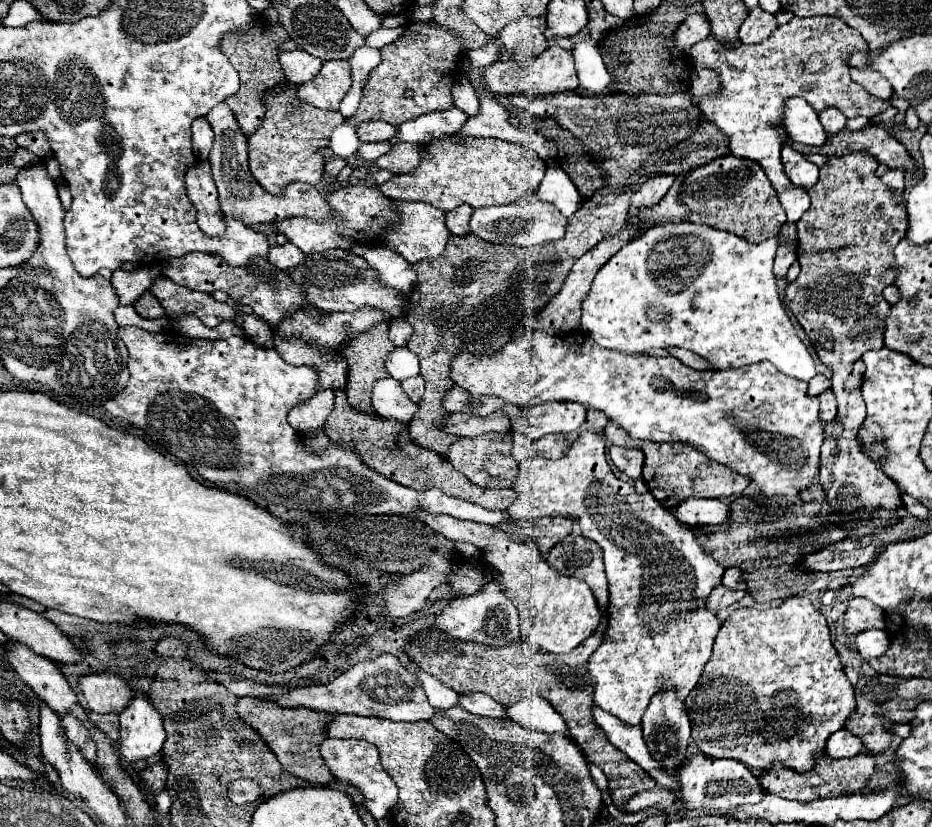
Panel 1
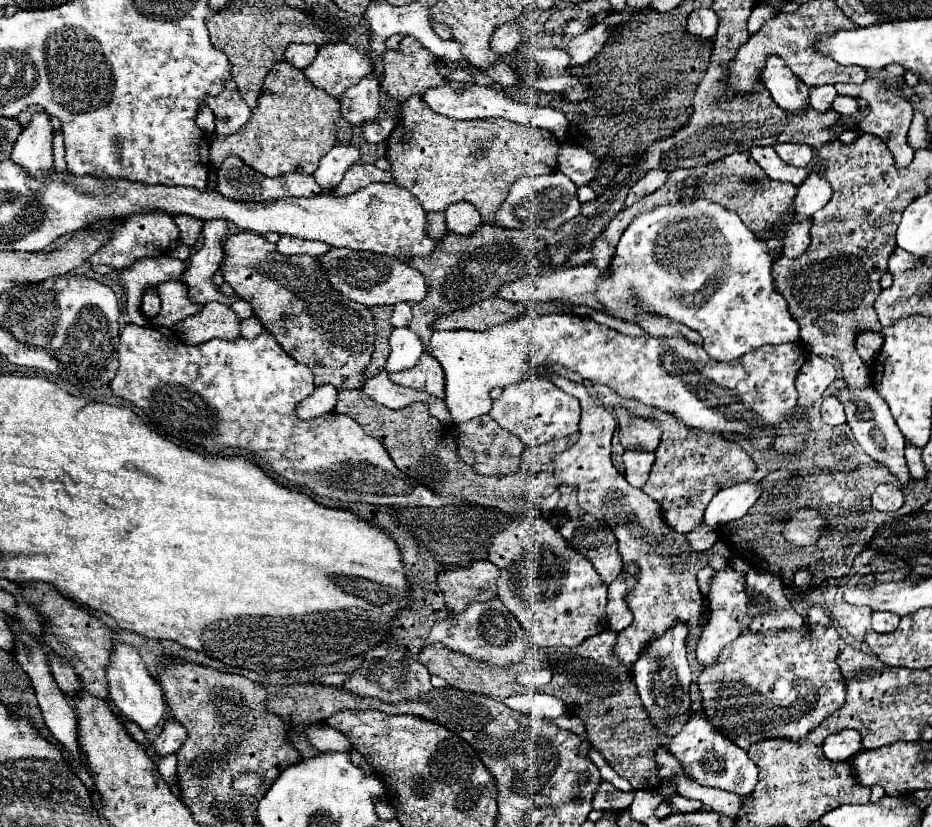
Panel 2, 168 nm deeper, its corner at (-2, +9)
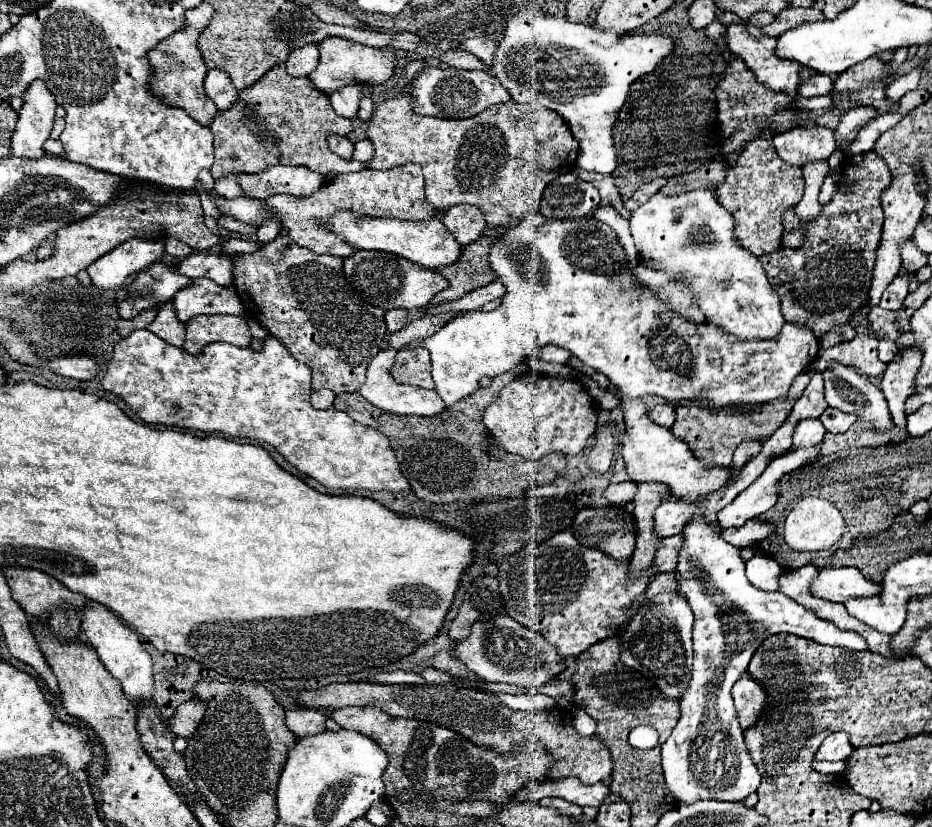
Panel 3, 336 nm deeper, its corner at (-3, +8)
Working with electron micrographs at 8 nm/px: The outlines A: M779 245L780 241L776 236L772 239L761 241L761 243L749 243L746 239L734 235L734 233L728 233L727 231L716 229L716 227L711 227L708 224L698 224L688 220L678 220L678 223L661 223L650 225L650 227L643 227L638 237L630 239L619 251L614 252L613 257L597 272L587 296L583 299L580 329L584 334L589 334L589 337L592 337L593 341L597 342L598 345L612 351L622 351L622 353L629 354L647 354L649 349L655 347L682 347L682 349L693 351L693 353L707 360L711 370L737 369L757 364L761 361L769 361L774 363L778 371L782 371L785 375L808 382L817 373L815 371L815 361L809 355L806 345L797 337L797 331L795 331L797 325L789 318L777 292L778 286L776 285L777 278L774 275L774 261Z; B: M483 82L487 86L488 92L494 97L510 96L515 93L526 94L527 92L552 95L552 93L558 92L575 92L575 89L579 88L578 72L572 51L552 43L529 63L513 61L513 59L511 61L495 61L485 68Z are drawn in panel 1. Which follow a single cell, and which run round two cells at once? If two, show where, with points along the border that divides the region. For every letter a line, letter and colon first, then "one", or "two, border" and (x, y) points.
A: one
B: one

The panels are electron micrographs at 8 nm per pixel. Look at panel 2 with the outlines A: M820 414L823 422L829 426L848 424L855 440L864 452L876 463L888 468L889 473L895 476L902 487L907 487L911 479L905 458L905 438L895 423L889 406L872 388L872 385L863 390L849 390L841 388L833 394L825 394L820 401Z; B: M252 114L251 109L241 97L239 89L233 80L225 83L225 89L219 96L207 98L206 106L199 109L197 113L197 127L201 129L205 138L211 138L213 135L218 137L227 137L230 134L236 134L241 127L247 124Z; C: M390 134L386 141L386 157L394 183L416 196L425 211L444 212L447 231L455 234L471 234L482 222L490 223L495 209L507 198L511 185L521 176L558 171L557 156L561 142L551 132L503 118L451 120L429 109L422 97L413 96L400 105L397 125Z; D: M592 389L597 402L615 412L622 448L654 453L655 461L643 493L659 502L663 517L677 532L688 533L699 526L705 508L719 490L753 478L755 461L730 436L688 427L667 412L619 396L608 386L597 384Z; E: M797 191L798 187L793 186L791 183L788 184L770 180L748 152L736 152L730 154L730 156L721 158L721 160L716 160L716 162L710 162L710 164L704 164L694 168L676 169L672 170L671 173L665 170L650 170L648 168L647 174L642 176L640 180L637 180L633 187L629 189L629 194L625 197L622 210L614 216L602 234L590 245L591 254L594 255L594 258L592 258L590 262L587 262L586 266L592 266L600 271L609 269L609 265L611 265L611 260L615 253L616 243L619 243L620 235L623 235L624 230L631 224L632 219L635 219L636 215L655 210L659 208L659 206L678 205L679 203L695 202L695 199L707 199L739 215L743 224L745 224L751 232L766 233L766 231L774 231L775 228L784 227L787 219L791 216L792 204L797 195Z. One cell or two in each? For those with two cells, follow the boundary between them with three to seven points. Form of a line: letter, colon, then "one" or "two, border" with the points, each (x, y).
A: two, border (836, 393), (835, 396), (842, 404), (846, 422)
B: two, border (206, 104), (214, 116), (214, 134)
C: two, border (443, 211), (451, 203), (466, 200), (478, 211), (483, 221)
D: two, border (613, 410), (624, 407), (632, 415), (652, 419), (658, 425), (661, 437), (654, 452)
E: two, border (670, 173), (666, 181), (657, 189), (640, 197), (630, 206), (624, 207)

